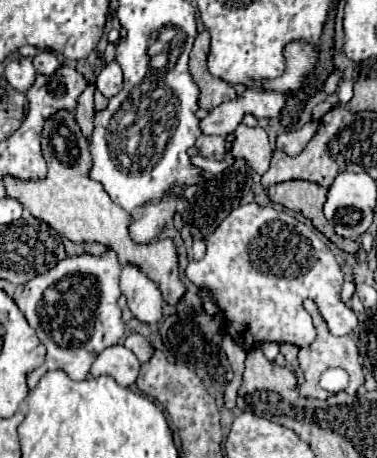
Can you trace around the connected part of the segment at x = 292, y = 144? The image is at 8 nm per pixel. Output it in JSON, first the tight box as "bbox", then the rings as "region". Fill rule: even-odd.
{"bbox":[277,121,317,155],"region":[[[309,121],[297,131],[281,133],[277,135],[277,149],[283,149],[287,155],[299,155],[307,145],[307,141],[315,135],[315,131],[317,131],[317,121]]]}

